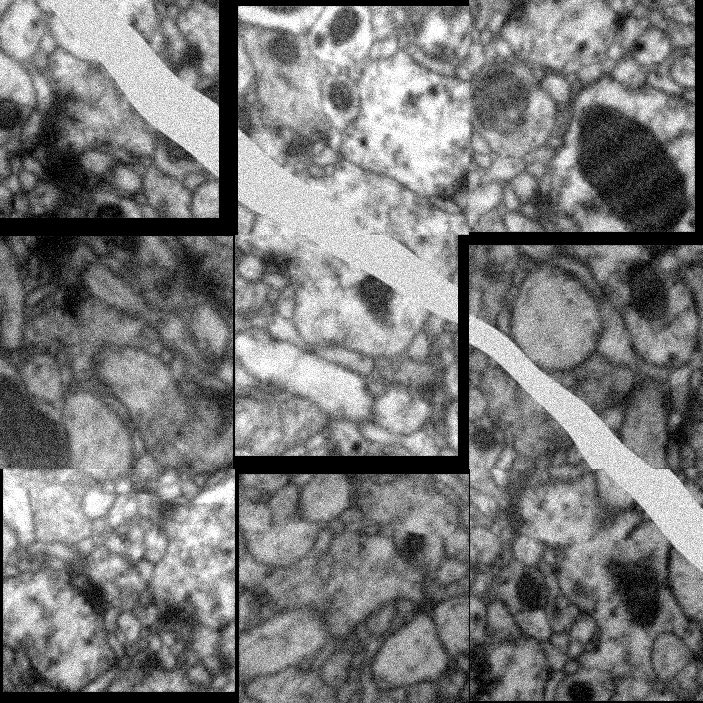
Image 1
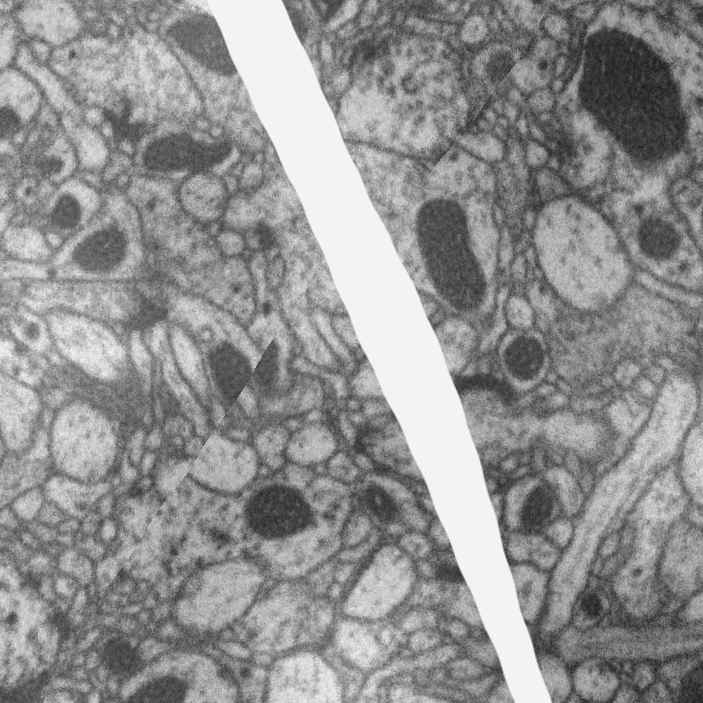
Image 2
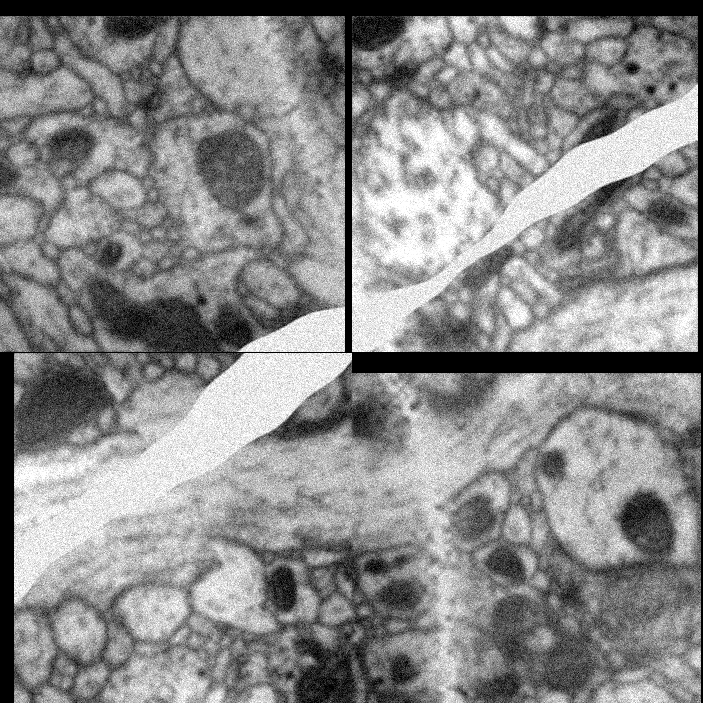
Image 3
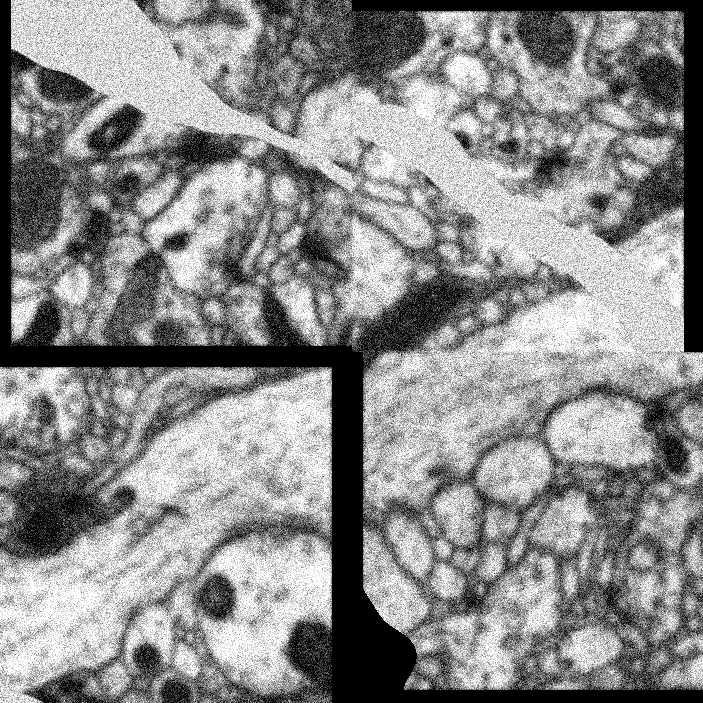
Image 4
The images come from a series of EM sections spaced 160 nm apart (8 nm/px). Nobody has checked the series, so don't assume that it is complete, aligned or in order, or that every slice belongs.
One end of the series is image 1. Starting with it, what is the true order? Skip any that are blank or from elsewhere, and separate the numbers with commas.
1, 2, 3, 4

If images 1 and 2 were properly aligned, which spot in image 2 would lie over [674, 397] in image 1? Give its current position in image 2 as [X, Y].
[694, 317]

